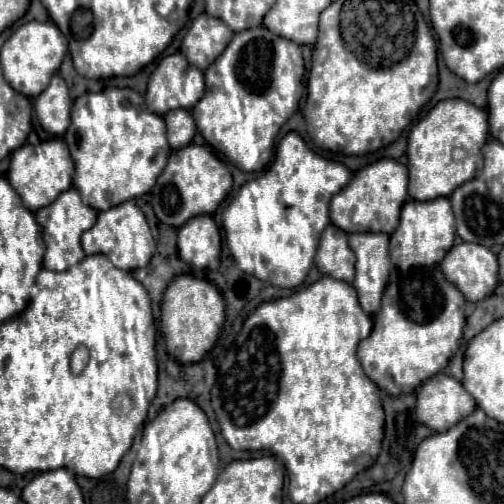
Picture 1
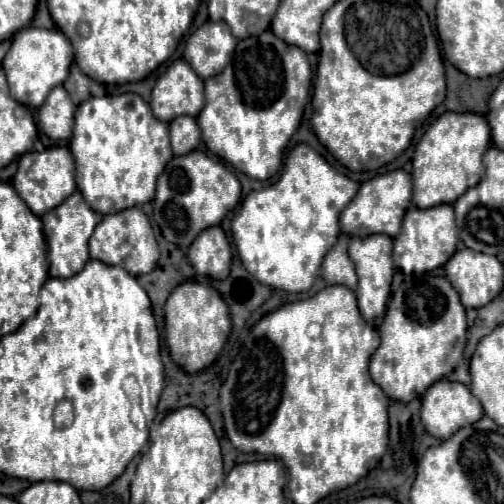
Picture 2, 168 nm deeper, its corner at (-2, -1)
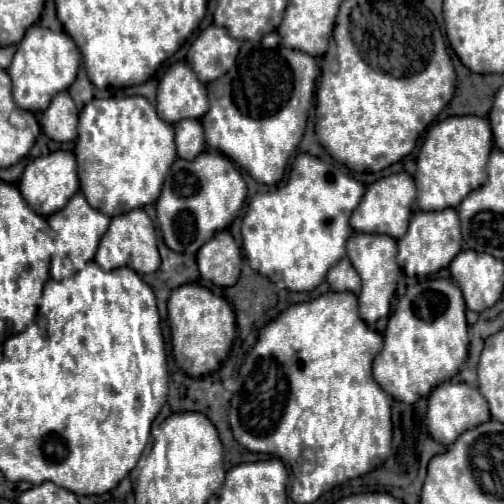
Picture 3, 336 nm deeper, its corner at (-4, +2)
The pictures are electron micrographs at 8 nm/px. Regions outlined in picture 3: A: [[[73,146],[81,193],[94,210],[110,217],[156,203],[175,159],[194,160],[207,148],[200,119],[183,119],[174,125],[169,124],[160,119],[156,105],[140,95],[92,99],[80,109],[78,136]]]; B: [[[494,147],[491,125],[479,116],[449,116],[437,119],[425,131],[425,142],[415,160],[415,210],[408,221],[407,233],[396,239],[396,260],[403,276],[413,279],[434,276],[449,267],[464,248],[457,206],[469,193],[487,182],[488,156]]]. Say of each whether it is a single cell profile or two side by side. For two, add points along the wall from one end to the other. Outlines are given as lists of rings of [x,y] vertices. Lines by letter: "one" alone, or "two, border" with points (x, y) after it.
A: two, border (174, 125), (173, 141), (178, 156)
B: two, border (456, 208), (436, 209), (417, 209)

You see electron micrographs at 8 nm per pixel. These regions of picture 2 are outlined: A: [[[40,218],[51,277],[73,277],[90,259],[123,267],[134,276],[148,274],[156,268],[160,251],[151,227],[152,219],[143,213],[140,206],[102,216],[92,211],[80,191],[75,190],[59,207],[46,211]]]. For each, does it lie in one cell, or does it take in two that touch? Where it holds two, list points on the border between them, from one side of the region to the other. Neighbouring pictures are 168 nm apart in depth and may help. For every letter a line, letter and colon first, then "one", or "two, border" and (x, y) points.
A: two, border (103, 216), (94, 227), (88, 241), (90, 258)

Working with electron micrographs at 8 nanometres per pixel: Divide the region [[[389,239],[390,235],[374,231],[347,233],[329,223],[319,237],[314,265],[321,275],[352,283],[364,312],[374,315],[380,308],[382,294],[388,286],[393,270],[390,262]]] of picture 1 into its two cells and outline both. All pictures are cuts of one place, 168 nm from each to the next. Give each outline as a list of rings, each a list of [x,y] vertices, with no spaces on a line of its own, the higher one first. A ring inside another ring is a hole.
[[[329,223],[319,237],[314,265],[321,275],[352,283],[355,262],[355,253],[352,253],[348,243],[348,233]]]
[[[374,231],[348,233],[348,243],[356,257],[352,286],[358,294],[359,304],[370,315],[379,310],[393,270],[389,239],[390,235]]]

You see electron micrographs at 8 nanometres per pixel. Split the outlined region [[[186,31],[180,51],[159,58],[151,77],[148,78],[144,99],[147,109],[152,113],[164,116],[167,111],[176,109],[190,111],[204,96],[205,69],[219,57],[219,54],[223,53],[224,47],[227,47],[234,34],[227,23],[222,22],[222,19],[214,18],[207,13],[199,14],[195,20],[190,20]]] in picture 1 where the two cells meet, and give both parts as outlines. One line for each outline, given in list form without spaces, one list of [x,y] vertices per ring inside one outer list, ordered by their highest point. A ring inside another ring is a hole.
[[[207,13],[199,14],[195,20],[190,20],[186,31],[180,52],[192,66],[202,71],[223,53],[224,47],[227,47],[234,34],[222,19]]]
[[[180,51],[157,60],[158,63],[148,79],[148,87],[144,99],[147,109],[155,114],[165,115],[167,111],[176,109],[191,110],[195,103],[204,96],[206,82],[204,71],[192,66]]]

